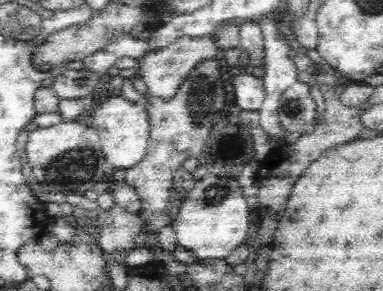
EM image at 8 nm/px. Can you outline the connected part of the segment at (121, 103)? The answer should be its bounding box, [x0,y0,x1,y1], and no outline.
[87,95,150,170]

